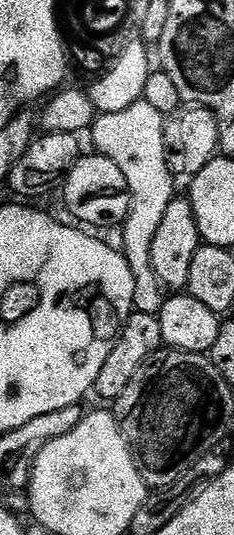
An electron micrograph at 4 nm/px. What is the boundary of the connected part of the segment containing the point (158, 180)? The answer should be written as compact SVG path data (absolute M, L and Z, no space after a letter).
M143 98L137 100L129 109L121 109L117 113L102 113L96 118L90 129L89 138L96 152L112 159L125 173L125 181L129 181L131 194L131 212L123 222L121 234L123 243L121 250L127 256L129 269L133 269L135 282L134 310L150 315L158 315L165 298L165 288L157 281L153 273L153 236L161 226L161 217L165 217L165 209L169 209L169 201L176 198L176 176L167 164L165 117L153 109Z

